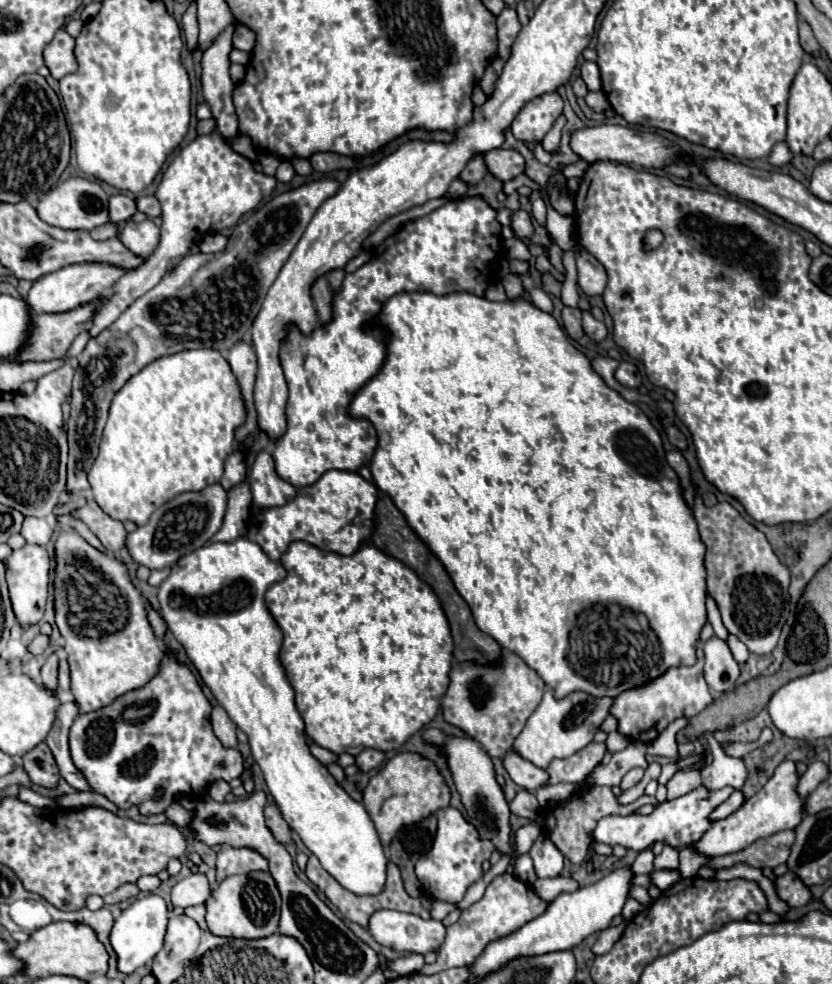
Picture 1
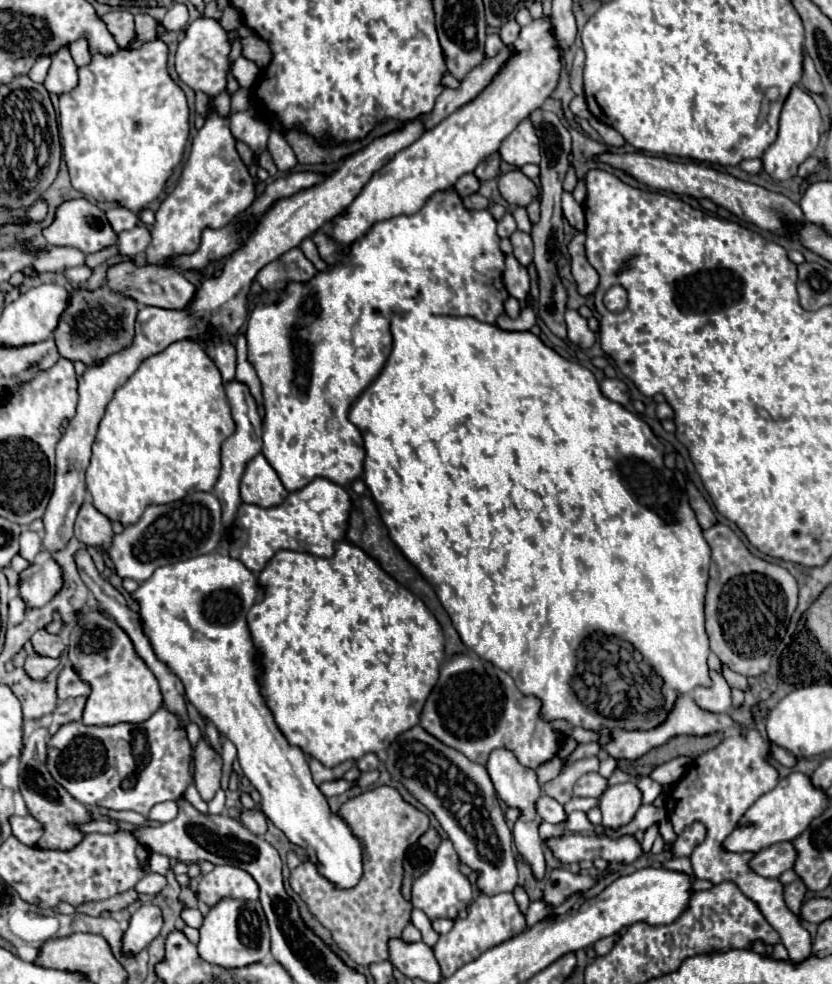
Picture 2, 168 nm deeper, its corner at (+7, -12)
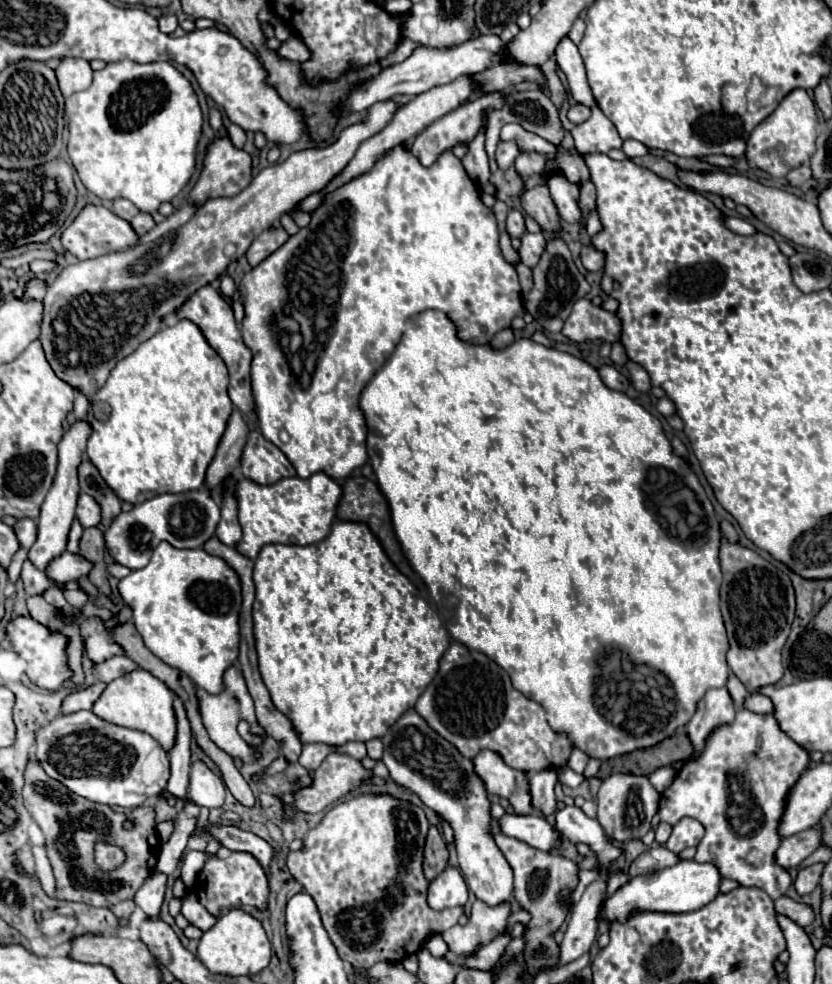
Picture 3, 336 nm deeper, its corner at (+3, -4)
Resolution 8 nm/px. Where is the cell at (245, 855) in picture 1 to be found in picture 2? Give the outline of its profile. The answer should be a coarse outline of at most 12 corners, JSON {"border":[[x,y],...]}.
{"border":[[216,866],[202,876],[198,898],[258,900],[258,884],[242,868]]}

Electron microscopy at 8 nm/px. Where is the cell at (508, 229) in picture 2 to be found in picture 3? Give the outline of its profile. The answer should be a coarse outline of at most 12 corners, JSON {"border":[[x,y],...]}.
{"border":[[518,210],[508,212],[506,228],[510,238],[526,234],[524,216]]}

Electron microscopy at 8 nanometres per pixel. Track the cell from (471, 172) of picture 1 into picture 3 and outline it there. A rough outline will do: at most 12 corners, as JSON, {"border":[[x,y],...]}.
{"border":[[514,140],[498,142],[496,162],[510,168],[522,150]]}

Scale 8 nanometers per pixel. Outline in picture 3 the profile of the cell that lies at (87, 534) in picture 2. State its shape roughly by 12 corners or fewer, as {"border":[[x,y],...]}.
{"border":[[80,494],[76,518],[84,528],[100,524],[100,506]]}

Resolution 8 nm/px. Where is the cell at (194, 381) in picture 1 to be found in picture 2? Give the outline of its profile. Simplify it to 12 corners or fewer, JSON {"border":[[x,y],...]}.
{"border":[[200,344],[146,358],[100,420],[108,520],[210,492],[236,424]]}

